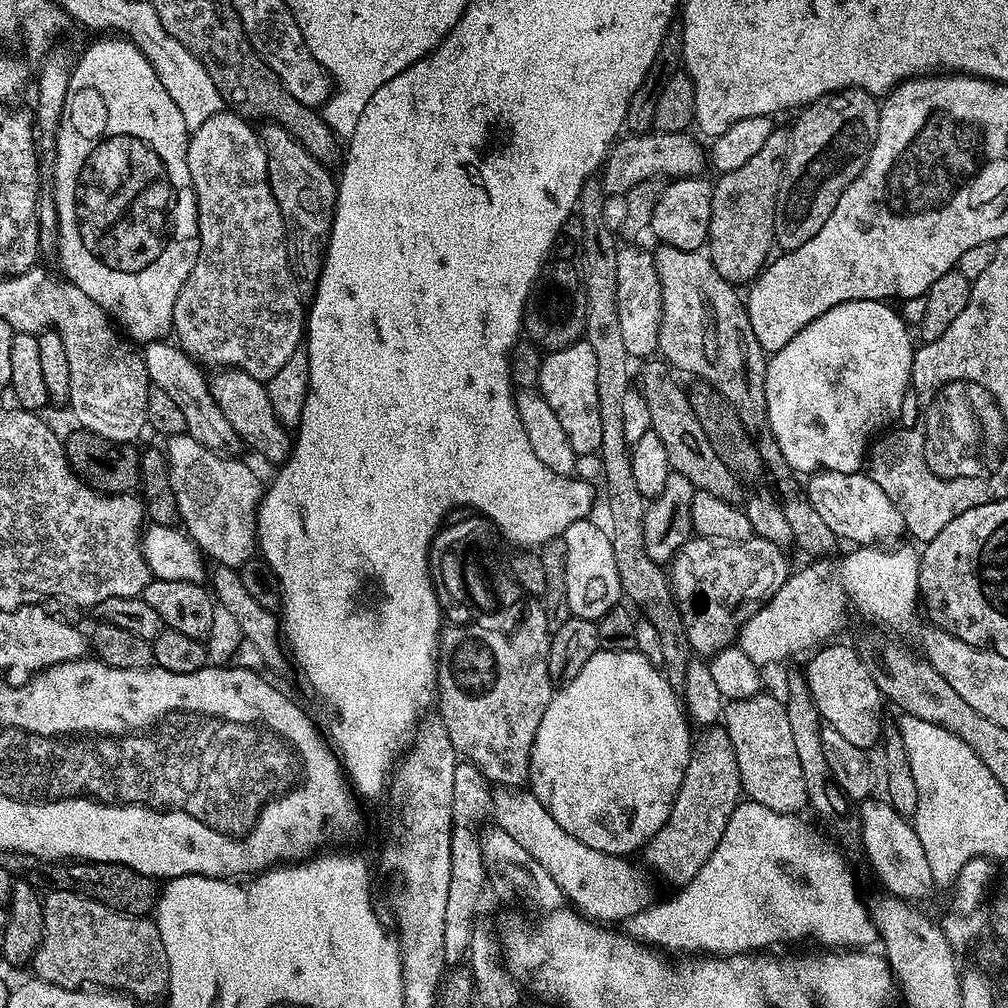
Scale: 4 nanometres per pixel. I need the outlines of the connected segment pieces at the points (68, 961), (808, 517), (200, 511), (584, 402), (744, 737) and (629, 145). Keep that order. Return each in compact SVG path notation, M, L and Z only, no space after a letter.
M55 890L43 897L44 933L30 960L35 979L45 980L54 986L77 990L95 986L100 990L115 990L137 1001L156 1000L168 990L168 959L164 953L162 934L158 934L155 919L147 916L131 916L114 910L92 896L71 890Z
M660 246L657 249L654 252L656 273L662 290L662 322L656 343L659 355L673 369L679 370L681 368L682 371L696 376L692 378L697 381L712 385L720 393L720 397L736 411L745 432L752 437L756 445L756 452L760 456L763 471L766 476L768 472L773 486L776 487L774 495L782 506L782 514L786 514L786 522L790 522L792 544L795 547L800 547L808 555L808 558L835 557L838 552L836 549L838 537L834 534L834 530L830 530L830 526L826 526L826 521L819 516L818 510L814 510L814 506L810 506L808 493L801 477L792 471L790 462L786 462L786 458L782 458L782 450L779 449L778 442L770 430L770 422L766 414L765 390L769 357L766 355L764 347L758 342L757 336L754 335L754 326L750 326L748 309L741 293L739 296L736 293L739 291L717 274L711 259L703 251L687 252L667 246Z
M187 434L170 436L167 437L166 444L168 444L166 455L170 482L174 486L176 511L183 531L192 537L194 543L200 547L201 553L209 561L217 560L215 562L217 565L239 570L258 552L256 515L260 509L260 502L264 499L265 485L263 483L260 485L260 480L250 465L236 460L240 458L229 458L227 455L210 450L202 446L202 442L198 442L193 436Z
M581 338L570 347L549 352L543 358L538 391L550 410L558 414L558 422L562 422L566 438L570 438L570 446L574 446L577 456L599 453L602 418L598 404L598 361L594 358L594 350L590 350L590 342Z
M761 690L745 700L729 700L723 705L722 727L728 731L730 742L734 746L734 758L738 758L738 774L740 787L746 793L747 799L767 806L775 812L789 814L803 813L803 808L809 807L806 794L806 781L802 778L802 765L798 763L798 753L794 746L794 738L790 731L790 718L783 699L767 696L767 691Z
M651 130L643 135L628 134L623 138L617 139L612 145L612 149L608 152L608 156L604 159L604 167L602 169L602 187L605 197L623 196L630 190L634 190L634 186L638 186L638 182L646 182L657 178L683 178L685 176L700 176L703 173L705 164L706 168L706 152L700 149L700 144L694 137L688 136L687 131L682 132L658 132Z

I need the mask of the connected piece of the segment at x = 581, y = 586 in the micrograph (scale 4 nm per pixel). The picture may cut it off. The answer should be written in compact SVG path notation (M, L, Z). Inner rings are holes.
M591 519L574 522L564 531L562 537L566 546L566 598L568 611L581 620L598 621L602 614L621 603L622 593L618 566L614 566L612 537Z

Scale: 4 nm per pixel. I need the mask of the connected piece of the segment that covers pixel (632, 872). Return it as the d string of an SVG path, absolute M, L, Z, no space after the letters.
M500 788L492 797L492 807L495 827L506 830L506 834L510 834L510 838L517 840L526 849L526 854L530 854L530 858L534 858L534 862L538 862L538 866L542 866L542 870L546 870L546 874L550 874L550 878L554 878L554 882L558 882L565 901L581 916L593 922L612 922L608 920L627 922L631 916L654 903L653 877L639 863L637 863L638 865L631 864L631 859L599 852L586 846L586 842L578 842L578 838L566 834L566 830L562 830L562 826L558 826L558 822L554 822L552 815L546 810L546 806L542 806L542 802L538 802L538 798L531 790Z

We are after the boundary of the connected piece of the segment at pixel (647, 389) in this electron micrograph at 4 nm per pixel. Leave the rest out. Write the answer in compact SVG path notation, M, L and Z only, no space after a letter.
M652 358L641 364L644 365L640 368L638 390L644 396L646 410L650 410L651 431L662 438L662 446L666 446L666 458L672 470L690 478L697 492L714 494L714 498L722 498L722 502L739 505L746 496L746 492L740 489L741 477L720 457L706 430L698 426L696 413L688 401L688 392L680 389L679 382L672 377L673 369L660 358Z

